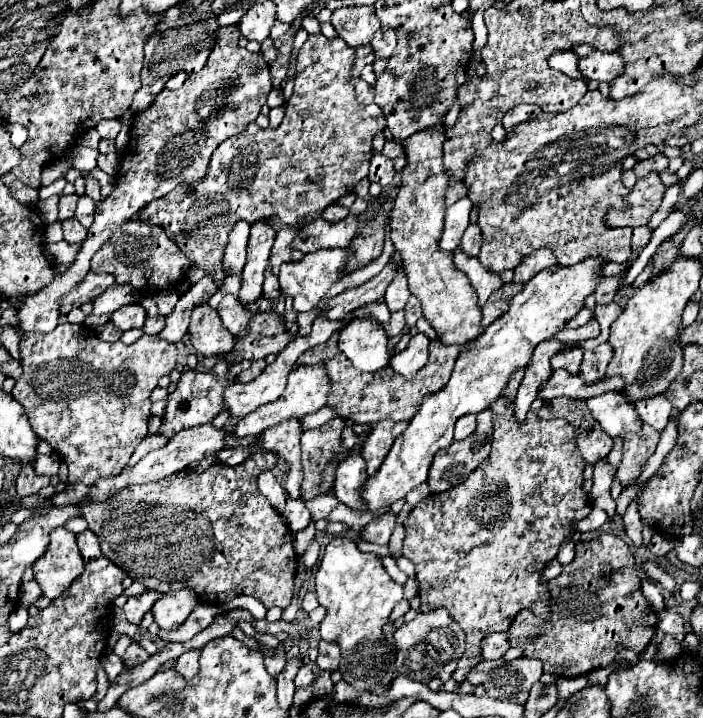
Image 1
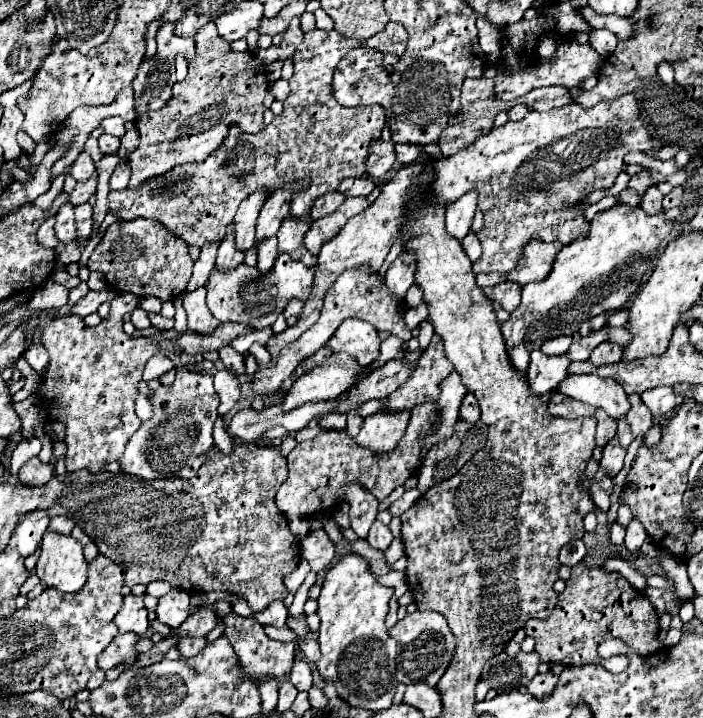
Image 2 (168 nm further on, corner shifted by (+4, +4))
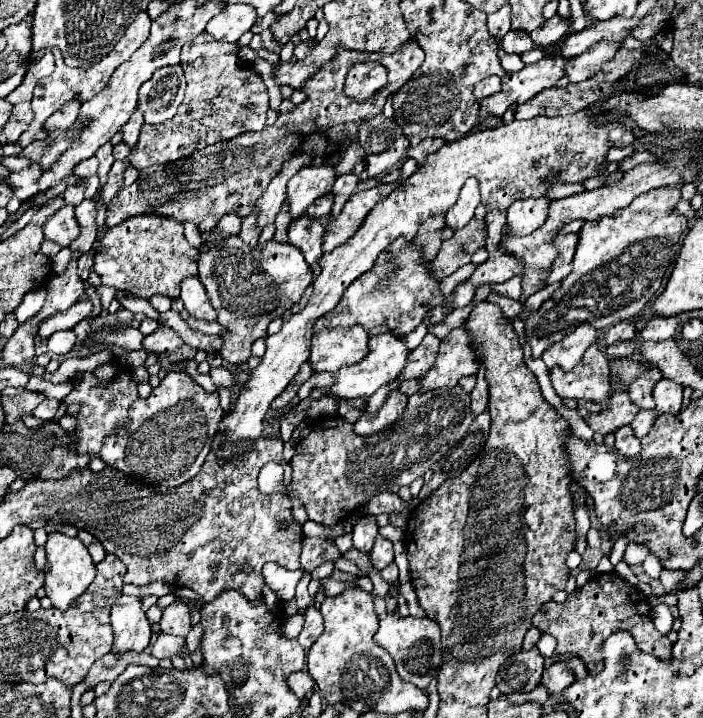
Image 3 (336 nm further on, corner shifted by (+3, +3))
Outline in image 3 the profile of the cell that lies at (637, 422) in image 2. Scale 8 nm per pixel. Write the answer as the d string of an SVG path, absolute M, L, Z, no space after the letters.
M649 367L645 373L641 373L639 379L635 379L629 385L629 395L633 399L633 403L637 403L643 409L653 409L655 401L653 401L653 387L657 381L663 379L663 373L659 367Z

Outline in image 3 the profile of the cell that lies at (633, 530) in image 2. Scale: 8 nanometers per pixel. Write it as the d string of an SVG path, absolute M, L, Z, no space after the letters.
M629 543L627 545L627 551L625 551L625 557L623 557L623 561L627 563L627 565L633 565L633 563L643 563L643 559L649 555L649 551L647 551L647 547L645 545L637 545L637 543Z

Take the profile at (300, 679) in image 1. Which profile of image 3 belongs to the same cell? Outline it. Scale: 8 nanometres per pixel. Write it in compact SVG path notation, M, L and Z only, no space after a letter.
M297 671L293 675L289 675L287 679L287 687L293 695L297 695L299 699L305 697L305 693L309 689L313 689L313 679L309 679L309 673L307 671Z

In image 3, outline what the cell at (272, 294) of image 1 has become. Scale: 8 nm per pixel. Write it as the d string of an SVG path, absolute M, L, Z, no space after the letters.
M285 201L283 207L281 207L281 211L279 211L279 215L277 215L277 219L275 219L277 233L275 233L273 239L277 239L277 241L287 241L287 229L289 229L291 221L293 221L293 217L291 217L291 211L289 211L289 201Z

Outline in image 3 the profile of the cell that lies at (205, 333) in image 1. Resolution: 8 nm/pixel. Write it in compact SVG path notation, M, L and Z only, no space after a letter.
M185 277L181 281L181 299L185 303L185 309L191 313L191 317L215 321L217 313L213 311L207 293L203 289L203 283L197 277Z

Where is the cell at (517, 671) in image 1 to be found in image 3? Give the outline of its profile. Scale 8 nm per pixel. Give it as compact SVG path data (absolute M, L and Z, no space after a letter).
M537 647L515 653L501 665L501 671L497 673L497 687L503 695L533 691L537 685L541 685L543 663L545 659Z

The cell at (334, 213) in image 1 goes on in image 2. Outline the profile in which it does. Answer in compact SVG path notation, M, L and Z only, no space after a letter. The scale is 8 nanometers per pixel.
M328 192L320 198L316 198L316 202L312 206L312 218L318 220L318 218L324 218L326 214L336 212L340 208L340 202L344 202L344 198L346 196L340 194L340 192Z

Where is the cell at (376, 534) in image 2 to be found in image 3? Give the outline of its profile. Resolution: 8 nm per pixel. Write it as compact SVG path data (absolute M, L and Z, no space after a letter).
M377 537L377 543L373 545L373 551L371 551L369 559L371 559L371 563L377 571L385 569L387 565L393 563L393 543L383 539L383 537Z

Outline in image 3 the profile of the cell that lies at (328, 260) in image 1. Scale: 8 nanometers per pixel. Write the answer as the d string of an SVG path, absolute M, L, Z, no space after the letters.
M209 233L201 235L199 277L207 297L217 311L217 321L227 331L219 355L223 361L239 365L251 357L251 345L259 337L267 337L269 323L291 309L313 281L313 271L303 259L299 247L289 243L267 241L263 247L249 247L239 235L225 235L213 247L205 247Z

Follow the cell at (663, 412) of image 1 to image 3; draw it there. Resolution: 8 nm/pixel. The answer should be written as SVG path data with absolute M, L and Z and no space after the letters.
M661 379L653 391L653 399L657 403L659 413L671 413L677 415L681 411L681 399L683 399L683 385L671 381L671 379Z

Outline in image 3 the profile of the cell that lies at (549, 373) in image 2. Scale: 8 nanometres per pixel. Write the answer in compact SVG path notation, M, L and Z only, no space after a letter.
M583 323L581 327L577 327L571 335L567 335L561 343L555 343L553 347L549 347L541 359L545 361L547 367L563 367L563 371L571 371L585 355L585 351L597 343L601 337L601 331L597 331L595 327L589 327L587 323Z

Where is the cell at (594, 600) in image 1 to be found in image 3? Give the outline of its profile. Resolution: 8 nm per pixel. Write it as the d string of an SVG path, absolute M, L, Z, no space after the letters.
M595 575L591 577L579 593L567 597L565 603L549 601L533 617L533 625L541 633L549 633L557 639L557 653L573 653L585 661L591 675L603 671L605 665L601 647L605 639L615 631L629 631L639 647L639 651L655 655L657 659L671 659L671 641L661 635L651 619L651 607L641 591L625 583L619 575Z

